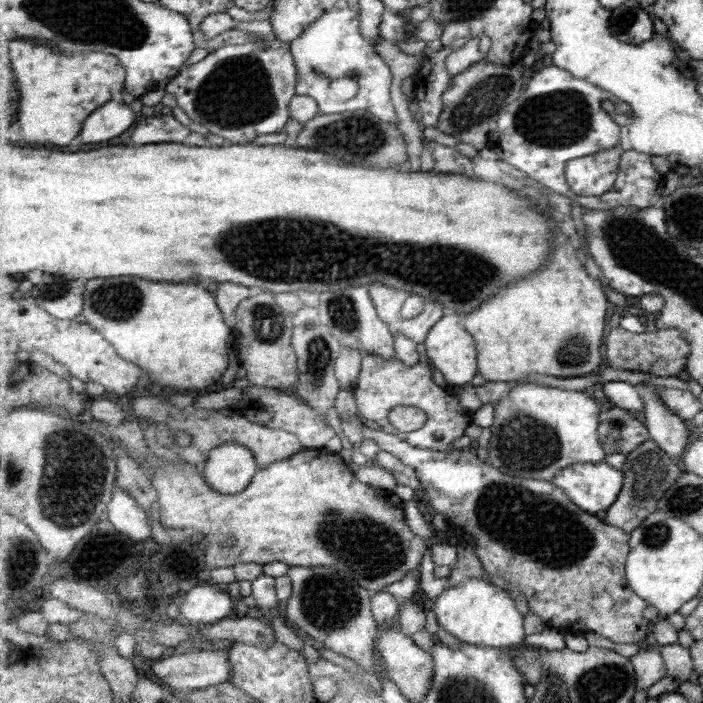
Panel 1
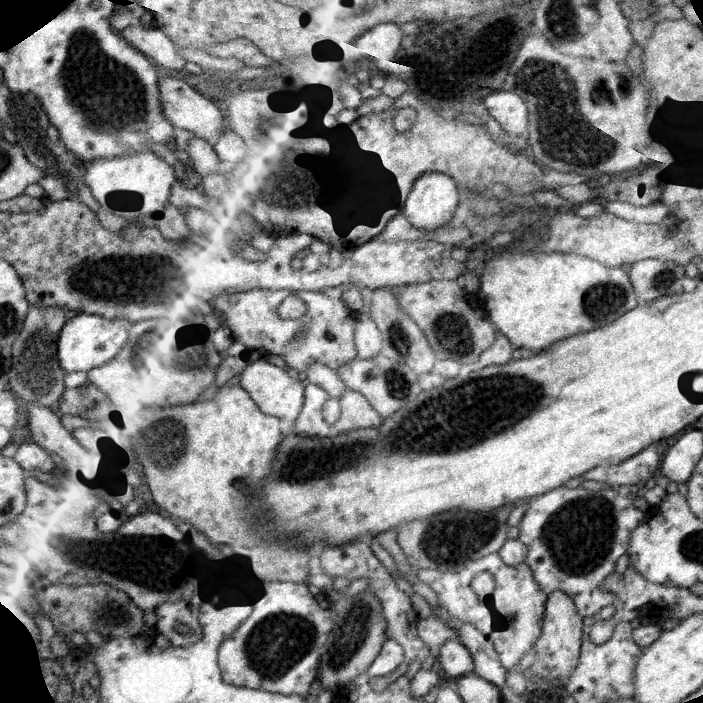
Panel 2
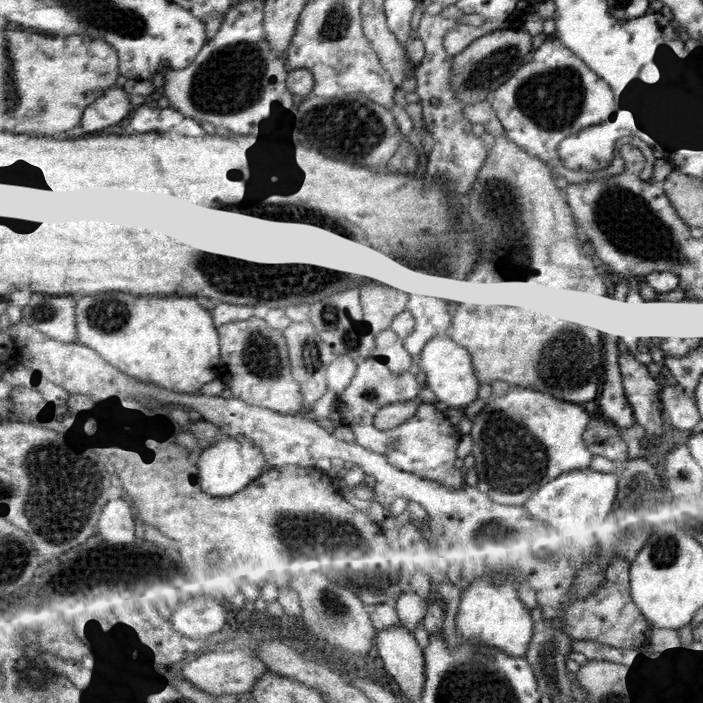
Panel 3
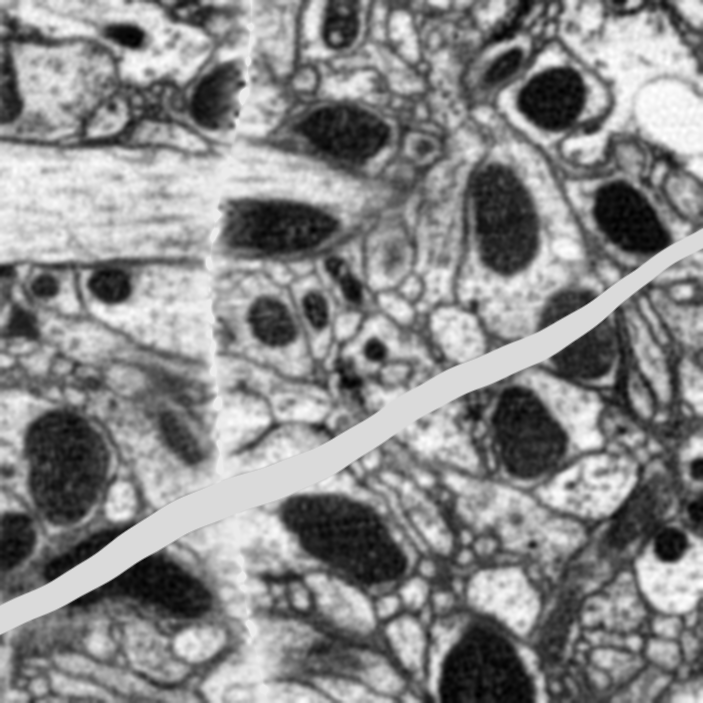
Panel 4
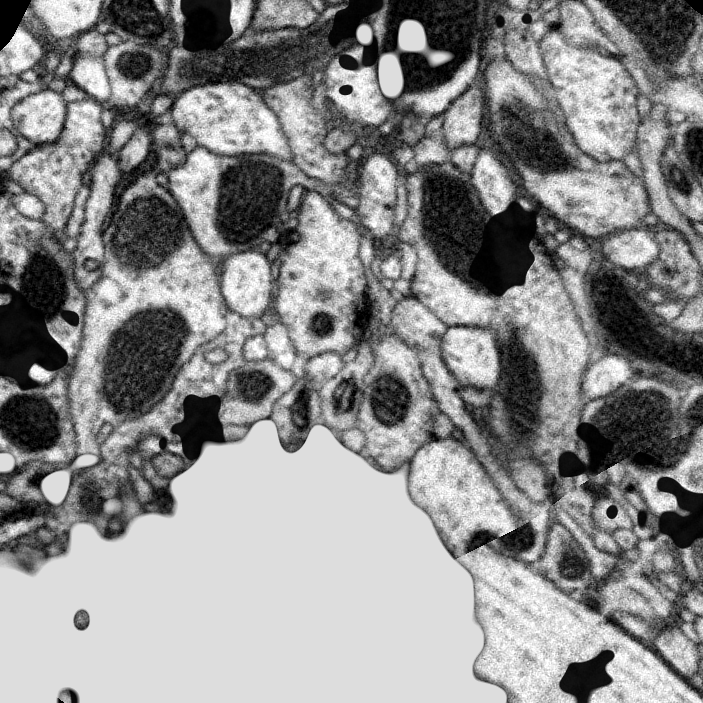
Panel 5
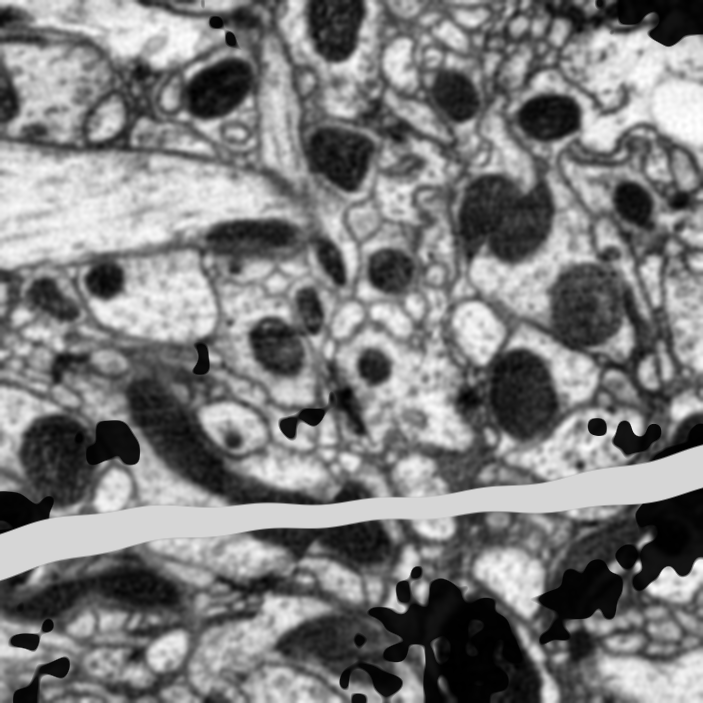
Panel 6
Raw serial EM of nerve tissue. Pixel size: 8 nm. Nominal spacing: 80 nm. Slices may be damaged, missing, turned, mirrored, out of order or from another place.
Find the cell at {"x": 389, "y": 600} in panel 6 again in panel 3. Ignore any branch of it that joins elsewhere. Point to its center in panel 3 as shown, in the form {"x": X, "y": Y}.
{"x": 398, "y": 648}

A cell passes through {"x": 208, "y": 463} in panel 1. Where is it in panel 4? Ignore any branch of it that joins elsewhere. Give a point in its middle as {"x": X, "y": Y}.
{"x": 231, "y": 422}

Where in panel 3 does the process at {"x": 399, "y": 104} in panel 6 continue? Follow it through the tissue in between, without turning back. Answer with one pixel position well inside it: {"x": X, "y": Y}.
{"x": 393, "y": 53}

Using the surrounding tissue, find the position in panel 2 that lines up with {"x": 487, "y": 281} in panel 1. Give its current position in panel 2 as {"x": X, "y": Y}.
{"x": 273, "y": 468}

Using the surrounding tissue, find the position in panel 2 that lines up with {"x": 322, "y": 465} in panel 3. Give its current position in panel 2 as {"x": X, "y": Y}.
{"x": 345, "y": 254}

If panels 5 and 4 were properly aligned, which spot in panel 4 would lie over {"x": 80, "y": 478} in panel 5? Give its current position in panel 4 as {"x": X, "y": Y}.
{"x": 482, "y": 87}

